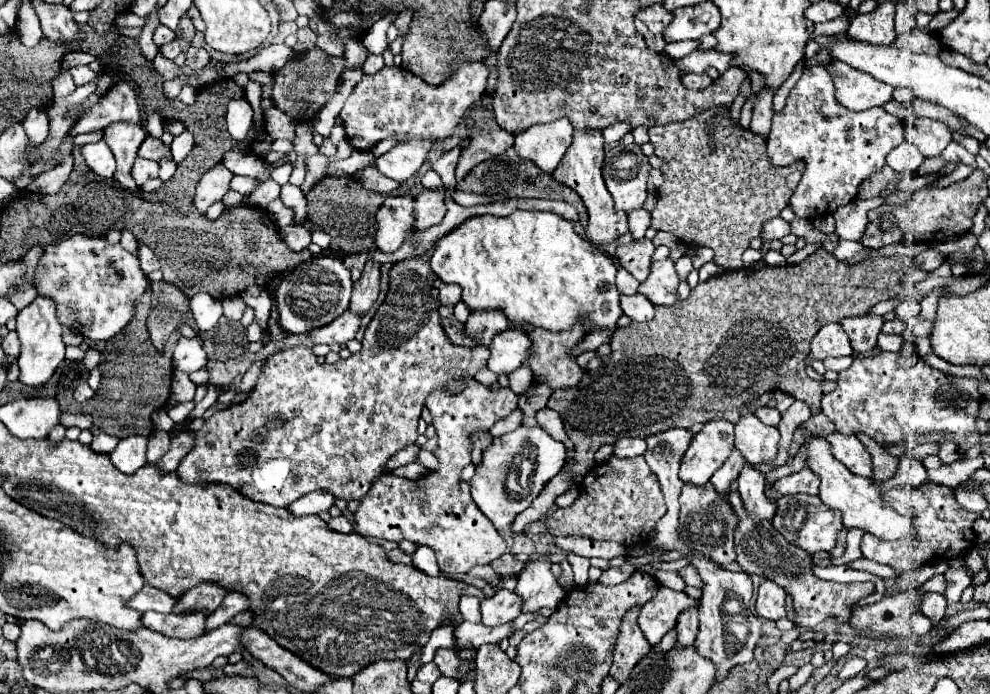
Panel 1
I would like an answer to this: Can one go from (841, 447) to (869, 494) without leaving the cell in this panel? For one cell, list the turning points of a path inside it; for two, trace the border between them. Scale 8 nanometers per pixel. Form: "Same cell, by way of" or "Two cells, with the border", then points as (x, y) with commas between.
Two cells, with the border (824, 437), (830, 443), (831, 453), (834, 455), (834, 458), (838, 459), (838, 462), (846, 466), (850, 472), (866, 478), (873, 477)

